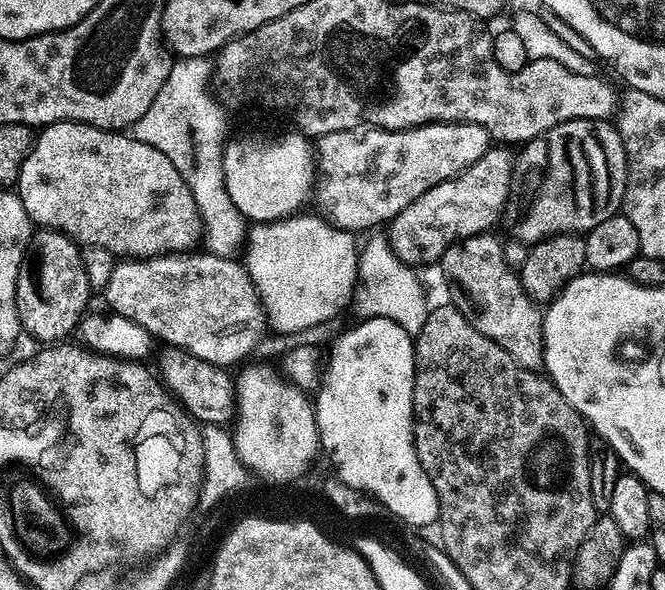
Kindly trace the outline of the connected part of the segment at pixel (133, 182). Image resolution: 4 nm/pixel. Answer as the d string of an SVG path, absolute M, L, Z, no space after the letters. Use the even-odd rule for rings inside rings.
M63 120L57 124L46 124L35 133L32 148L22 162L18 195L22 206L26 206L26 214L32 220L33 225L44 230L62 232L81 246L85 244L106 246L106 250L113 252L117 258L147 258L149 256L166 256L173 252L186 252L195 249L202 238L200 215L194 198L184 179L178 174L178 170L174 170L174 162L170 162L170 158L166 158L166 154L162 154L162 150L156 150L154 146L136 140L132 134L107 132L89 124L80 124L76 120Z

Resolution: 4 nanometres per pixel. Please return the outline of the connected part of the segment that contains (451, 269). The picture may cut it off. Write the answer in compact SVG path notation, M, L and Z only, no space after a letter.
M492 234L463 237L449 245L448 249L440 255L438 268L444 271L444 276L448 279L448 292L452 295L449 296L451 303L455 304L457 310L468 319L470 326L474 326L474 330L498 342L498 346L502 346L502 350L506 350L506 354L510 354L510 358L514 358L523 368L536 370L543 365L541 309L537 301L533 300L522 286L517 269L506 262L504 245L499 239L496 241Z

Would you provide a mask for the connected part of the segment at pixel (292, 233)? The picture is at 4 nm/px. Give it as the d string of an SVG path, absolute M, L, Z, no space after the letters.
M304 215L256 222L246 232L242 267L260 295L264 319L273 332L296 332L327 325L328 320L354 300L360 271L357 237L323 215Z

